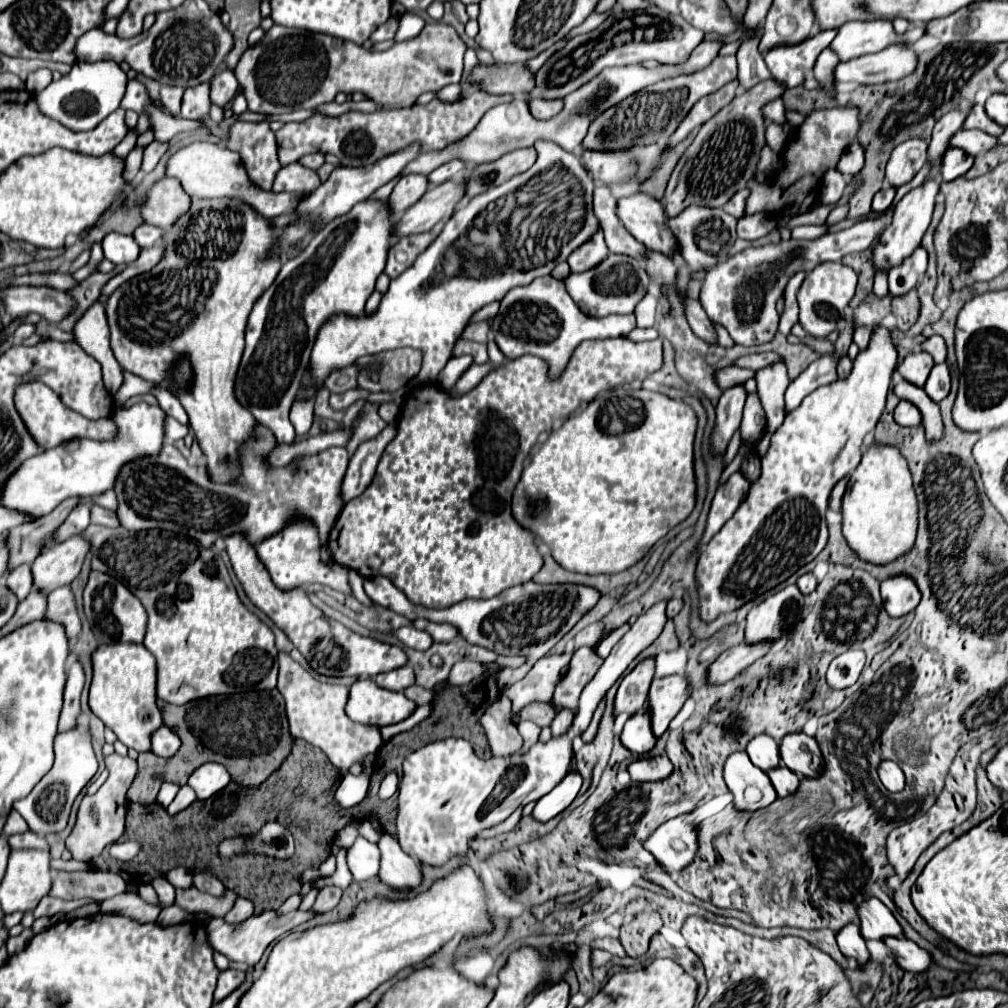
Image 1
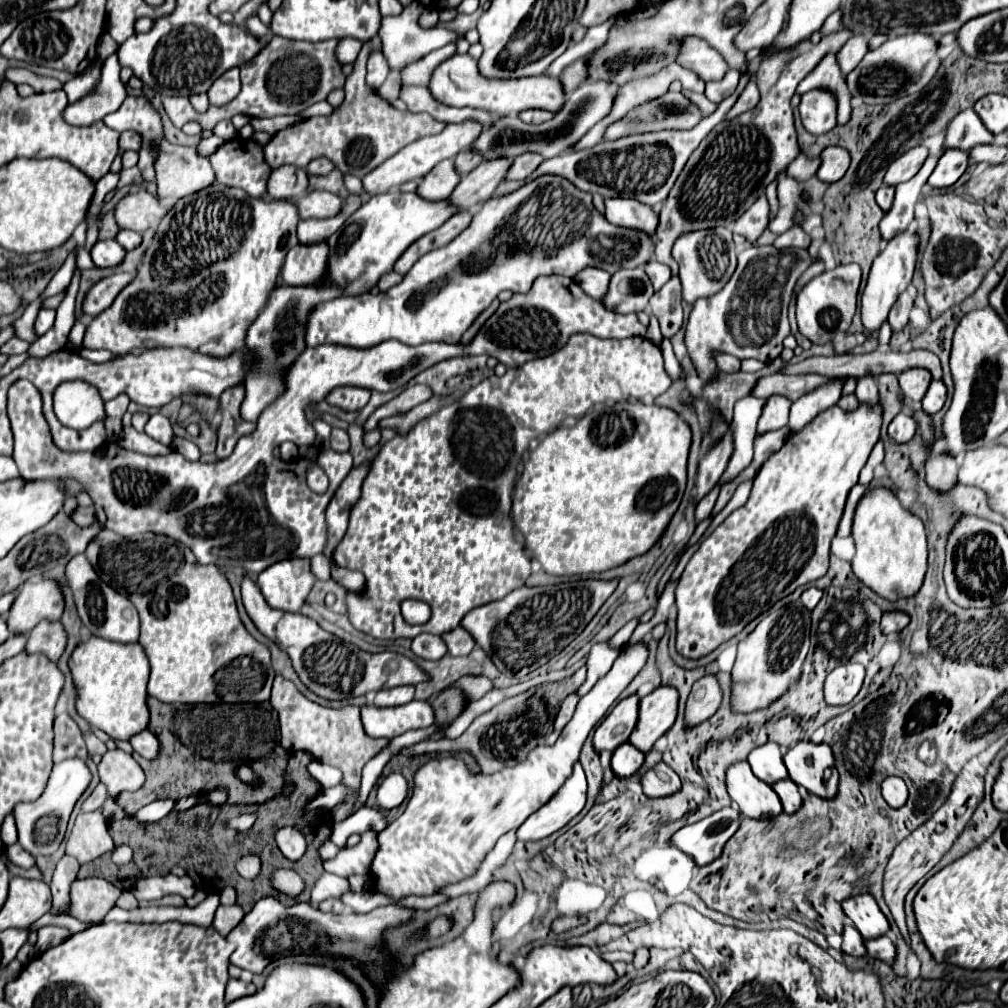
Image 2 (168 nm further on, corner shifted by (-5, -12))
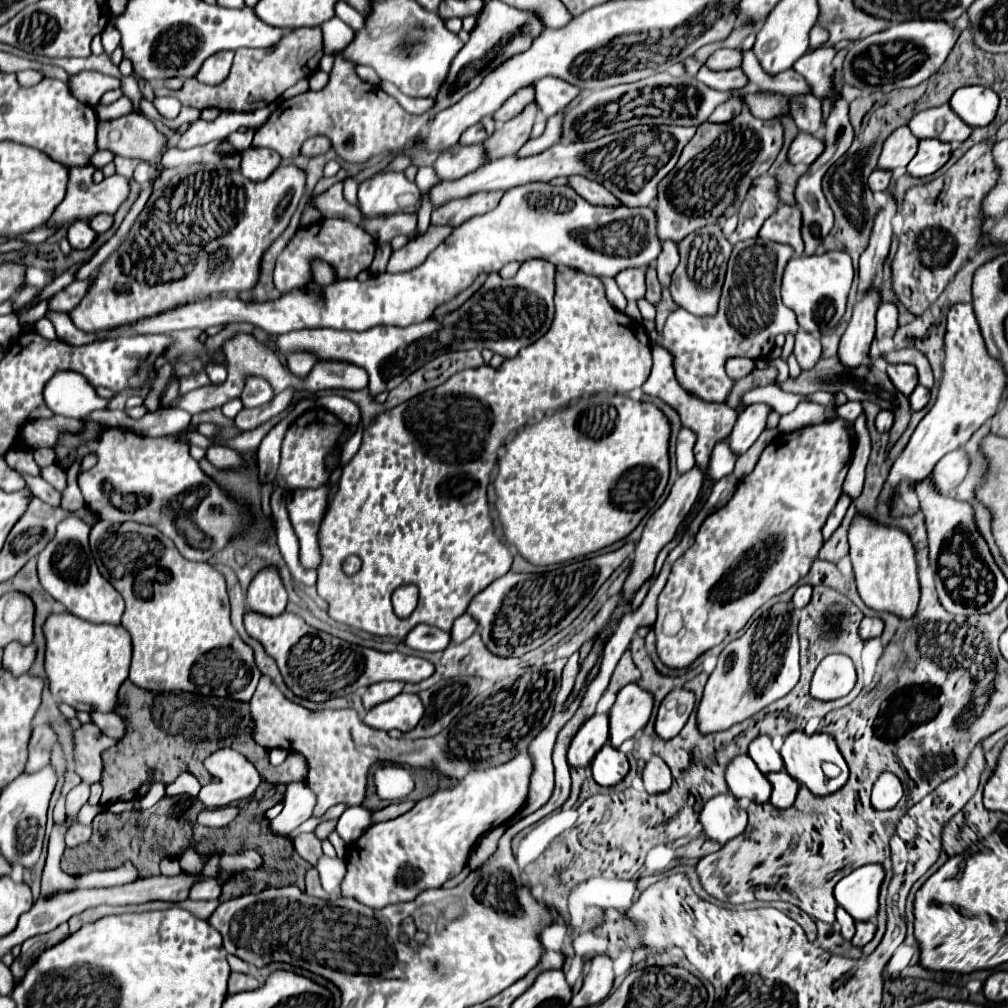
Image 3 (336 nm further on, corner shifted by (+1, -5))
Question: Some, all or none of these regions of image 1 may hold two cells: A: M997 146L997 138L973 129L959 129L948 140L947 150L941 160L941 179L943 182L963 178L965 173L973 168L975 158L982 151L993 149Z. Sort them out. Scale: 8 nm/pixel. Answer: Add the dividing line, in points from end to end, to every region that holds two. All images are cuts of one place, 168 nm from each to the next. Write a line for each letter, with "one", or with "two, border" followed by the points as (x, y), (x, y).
A: two, border (947, 149), (952, 147), (959, 148), (975, 157)

